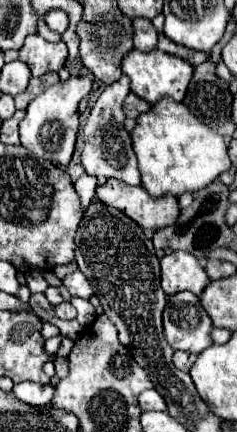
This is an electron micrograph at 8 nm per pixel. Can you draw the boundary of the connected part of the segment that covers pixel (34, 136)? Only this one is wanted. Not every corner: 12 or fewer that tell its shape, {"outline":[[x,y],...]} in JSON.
{"outline":[[71,76],[41,92],[19,124],[21,144],[67,166],[77,104],[93,80]]}

